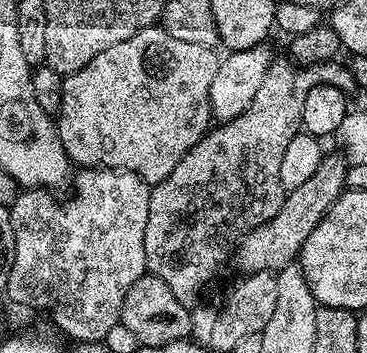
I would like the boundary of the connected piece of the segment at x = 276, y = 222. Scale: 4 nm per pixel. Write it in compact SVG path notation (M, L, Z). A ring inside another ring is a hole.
M329 154L322 161L310 180L303 182L295 190L282 198L280 211L261 226L257 226L241 239L234 254L234 262L242 274L261 272L264 274L282 272L286 266L294 264L300 256L302 243L311 235L327 209L334 204L346 188L347 163L344 158Z

